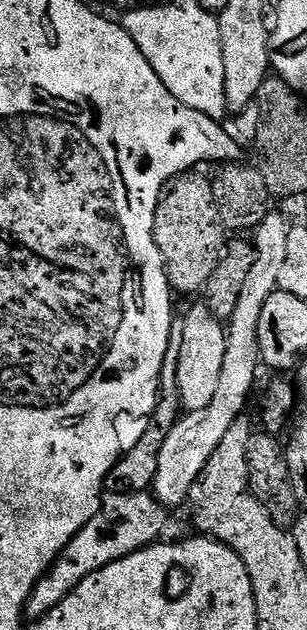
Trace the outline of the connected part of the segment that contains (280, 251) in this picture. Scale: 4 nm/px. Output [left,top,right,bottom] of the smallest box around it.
[151,211,291,509]

